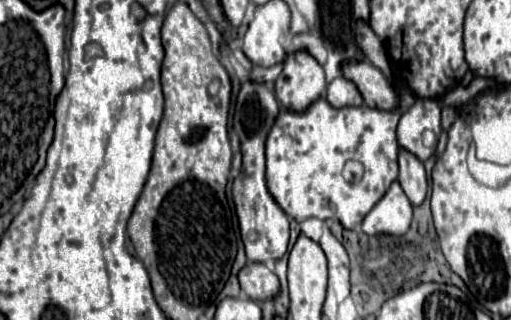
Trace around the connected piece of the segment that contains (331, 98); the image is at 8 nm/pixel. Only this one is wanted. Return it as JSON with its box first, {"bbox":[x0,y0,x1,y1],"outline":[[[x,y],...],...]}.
{"bbox":[326,75,362,107],"outline":[[[342,75],[336,77],[326,91],[326,99],[328,103],[332,103],[332,107],[350,107],[350,105],[362,105],[362,95],[358,93],[356,85],[348,79],[344,79]]]}

